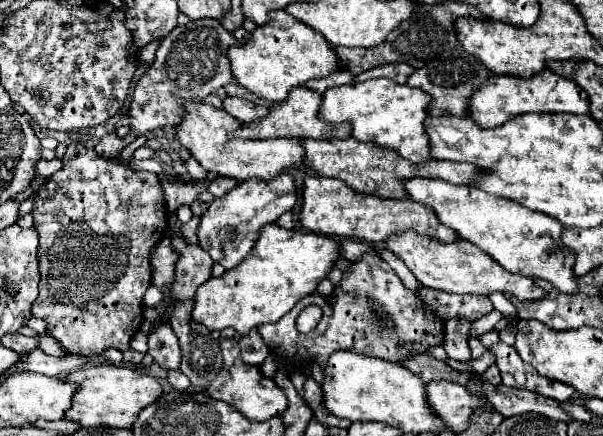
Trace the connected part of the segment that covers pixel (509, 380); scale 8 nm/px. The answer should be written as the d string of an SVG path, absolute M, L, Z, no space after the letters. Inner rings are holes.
M498 342L490 348L496 354L496 366L502 372L504 386L518 388L518 390L532 390L540 396L554 398L558 402L570 402L574 396L574 388L562 384L562 382L550 382L550 378L542 378L534 366L526 364L514 346L508 346L504 342Z

